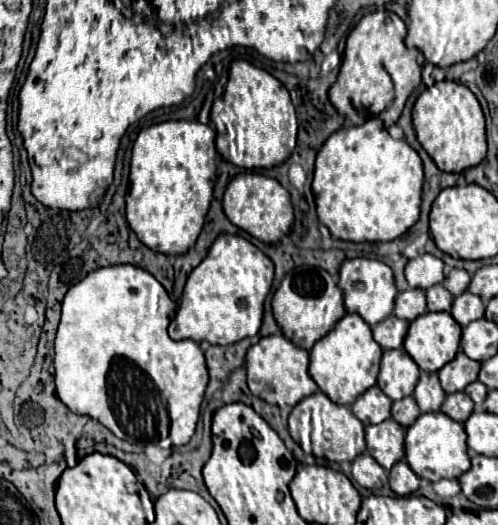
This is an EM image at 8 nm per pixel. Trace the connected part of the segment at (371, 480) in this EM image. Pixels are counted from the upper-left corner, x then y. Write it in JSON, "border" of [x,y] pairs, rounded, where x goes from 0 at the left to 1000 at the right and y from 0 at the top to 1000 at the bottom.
{"border":[[[727,863],[707,878],[707,909],[735,931],[763,931],[779,920],[779,897],[763,890],[739,863]]]}

